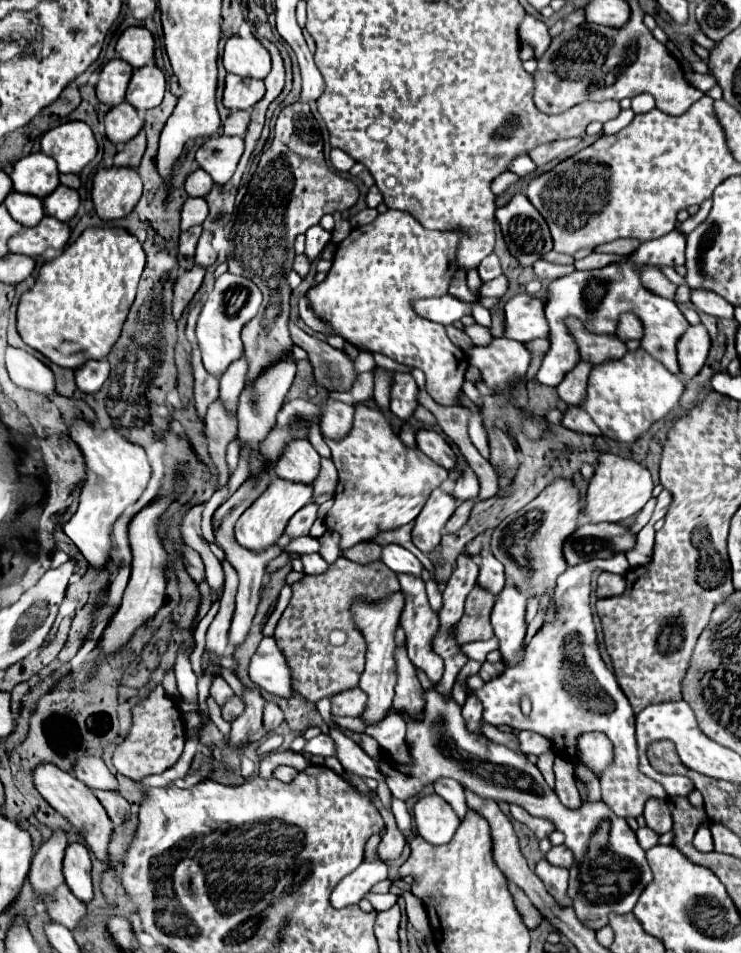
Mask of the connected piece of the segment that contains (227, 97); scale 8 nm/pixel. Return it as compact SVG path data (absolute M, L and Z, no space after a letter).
M227 75L223 105L229 109L251 109L265 95L265 85L259 79L243 79L239 75Z

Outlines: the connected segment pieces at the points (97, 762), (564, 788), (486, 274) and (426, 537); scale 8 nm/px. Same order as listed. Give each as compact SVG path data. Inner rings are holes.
M87 757L87 761L79 761L79 765L75 765L75 777L93 791L103 789L103 791L119 793L119 783L115 775L107 769L103 759Z
M555 757L555 793L561 799L563 805L567 805L569 809L577 809L581 805L579 801L579 793L575 789L575 781L573 781L573 763L569 763L563 757Z
M491 253L491 257L485 257L479 265L479 277L481 281L491 281L495 277L499 277L503 271L501 271L501 263L499 263L499 257L495 253Z
M435 489L429 495L429 499L427 499L423 511L417 515L415 527L413 527L413 543L423 553L431 553L439 547L441 531L455 509L457 509L457 501L449 493Z

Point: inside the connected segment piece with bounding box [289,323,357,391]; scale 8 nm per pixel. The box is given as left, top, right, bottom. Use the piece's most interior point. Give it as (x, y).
(334, 370)

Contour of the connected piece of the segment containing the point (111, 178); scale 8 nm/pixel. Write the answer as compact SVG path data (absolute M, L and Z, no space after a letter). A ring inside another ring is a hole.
M101 169L93 179L93 203L103 221L115 221L133 211L143 191L135 169Z

